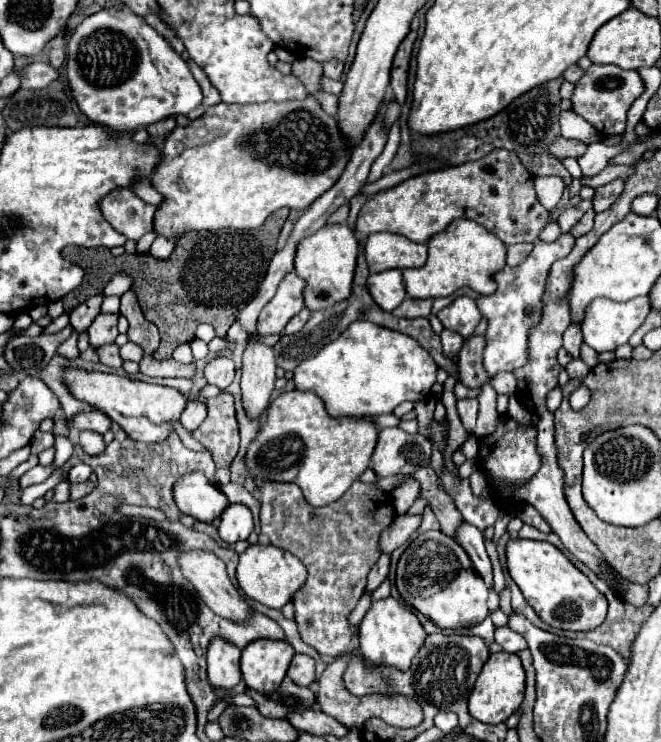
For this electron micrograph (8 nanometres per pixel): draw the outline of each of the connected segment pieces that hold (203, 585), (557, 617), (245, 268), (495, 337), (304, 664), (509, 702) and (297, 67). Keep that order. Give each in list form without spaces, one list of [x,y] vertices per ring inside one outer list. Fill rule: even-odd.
[[[185,551],[179,557],[179,567],[181,573],[185,575],[185,579],[197,589],[199,597],[205,601],[205,605],[215,611],[217,615],[225,617],[225,619],[233,619],[233,621],[245,621],[249,617],[249,605],[245,603],[245,599],[239,595],[239,591],[233,587],[231,579],[227,577],[225,571],[225,563],[221,559],[217,559],[213,553],[207,551]]]
[[[511,539],[507,543],[507,567],[513,581],[523,591],[527,603],[541,619],[555,629],[593,631],[605,621],[607,599],[555,545],[547,541]]]
[[[281,209],[281,211],[275,211],[273,215],[269,215],[269,219],[259,227],[259,231],[253,231],[251,235],[231,235],[231,233],[187,233],[183,235],[171,257],[169,259],[155,259],[151,255],[141,255],[141,253],[135,253],[135,255],[121,255],[121,257],[113,257],[109,253],[109,249],[105,247],[97,247],[97,249],[85,249],[85,247],[67,247],[63,251],[63,257],[73,261],[75,265],[83,267],[85,271],[85,279],[81,283],[79,289],[71,291],[69,295],[65,295],[61,301],[65,305],[65,311],[71,313],[77,305],[81,305],[83,301],[87,301],[91,295],[97,295],[103,291],[103,287],[107,285],[107,281],[111,279],[111,275],[115,271],[125,271],[133,277],[133,291],[137,293],[139,297],[139,303],[141,303],[141,309],[143,309],[143,315],[147,321],[151,321],[157,329],[159,329],[159,335],[161,335],[161,343],[159,347],[155,349],[153,357],[155,359],[169,359],[173,349],[181,343],[189,343],[193,337],[195,337],[195,329],[197,325],[201,323],[209,323],[215,327],[217,331],[217,337],[225,337],[227,329],[233,325],[233,321],[237,319],[241,307],[245,307],[259,291],[263,279],[265,279],[265,273],[267,273],[267,267],[269,267],[269,261],[273,259],[275,255],[275,245],[277,245],[277,237],[279,237],[279,231],[285,223],[289,215],[289,209]]]
[[[561,233],[557,241],[545,243],[537,241],[531,255],[521,261],[517,267],[505,267],[497,273],[499,289],[495,295],[479,297],[477,307],[487,319],[487,331],[485,331],[485,349],[483,349],[483,365],[493,377],[499,371],[515,371],[517,367],[523,367],[529,361],[529,333],[535,325],[541,321],[543,313],[543,291],[549,275],[549,267],[555,263],[555,259],[563,259],[571,253],[575,245],[575,237],[571,233]]]
[[[295,655],[287,675],[293,679],[293,683],[309,687],[315,681],[315,661],[309,655]]]
[[[507,651],[493,653],[487,659],[481,675],[477,677],[477,683],[469,697],[469,713],[473,719],[483,723],[503,723],[513,713],[519,711],[523,701],[523,691],[525,691],[525,671],[523,671],[521,659]]]
[[[295,59],[291,73],[305,85],[305,89],[309,93],[315,93],[315,91],[321,89],[319,87],[319,81],[321,81],[321,75],[323,75],[321,63],[317,63],[313,59]]]

